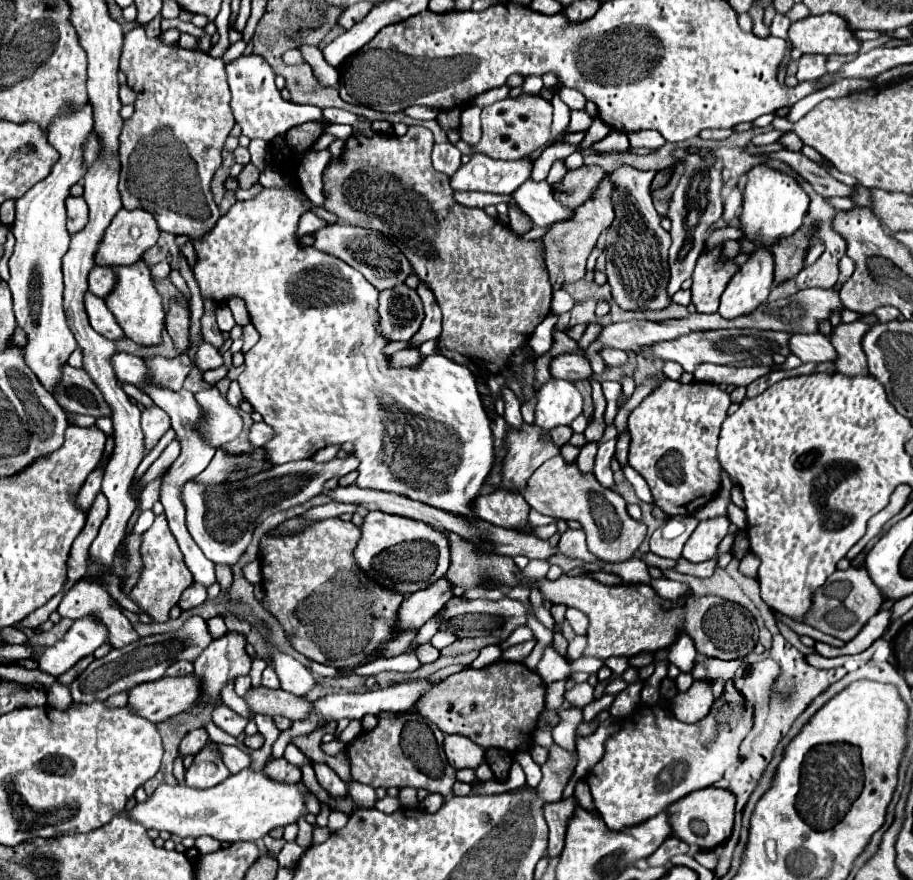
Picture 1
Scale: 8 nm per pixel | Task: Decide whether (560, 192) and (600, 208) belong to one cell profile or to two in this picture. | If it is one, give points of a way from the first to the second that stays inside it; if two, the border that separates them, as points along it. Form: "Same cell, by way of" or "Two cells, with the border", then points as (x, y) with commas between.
Two cells, with the border (576, 210), (584, 201), (589, 200), (593, 192), (597, 190), (605, 173)

